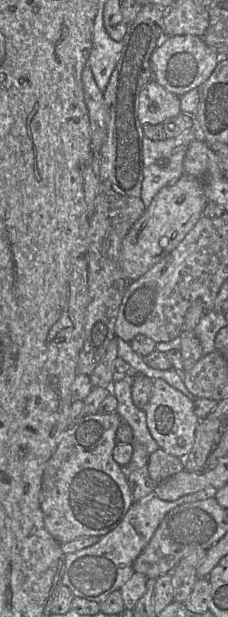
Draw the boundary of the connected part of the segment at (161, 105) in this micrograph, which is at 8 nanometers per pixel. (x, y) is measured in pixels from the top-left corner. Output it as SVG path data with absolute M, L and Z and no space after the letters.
M151 80L140 92L138 116L142 125L163 124L181 113L180 97Z

